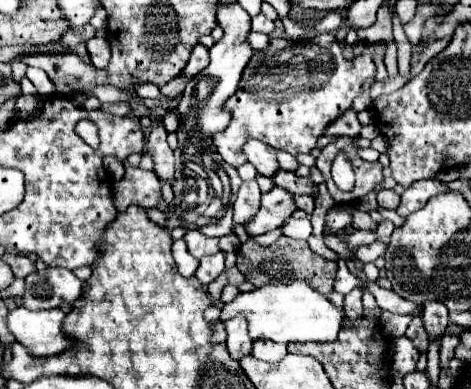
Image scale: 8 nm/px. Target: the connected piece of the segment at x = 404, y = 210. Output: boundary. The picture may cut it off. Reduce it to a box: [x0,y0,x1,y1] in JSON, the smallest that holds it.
[397,179,449,217]

